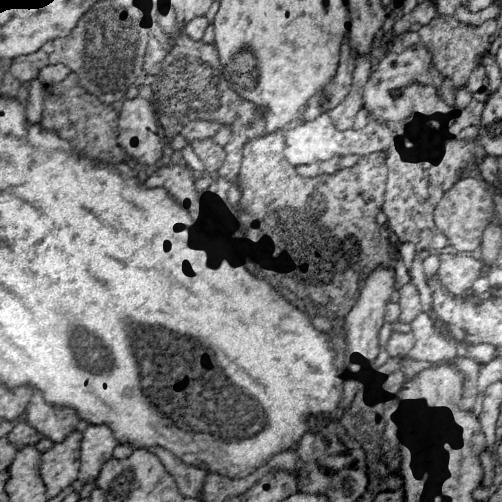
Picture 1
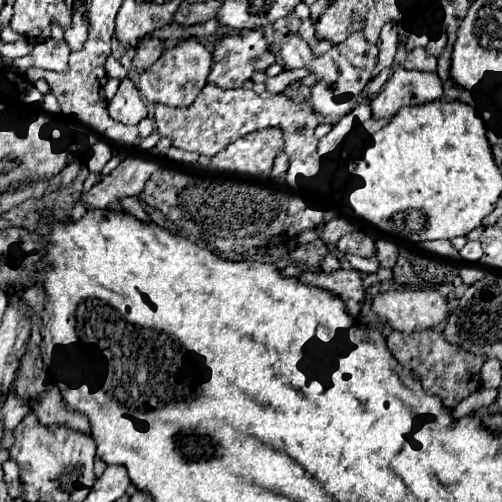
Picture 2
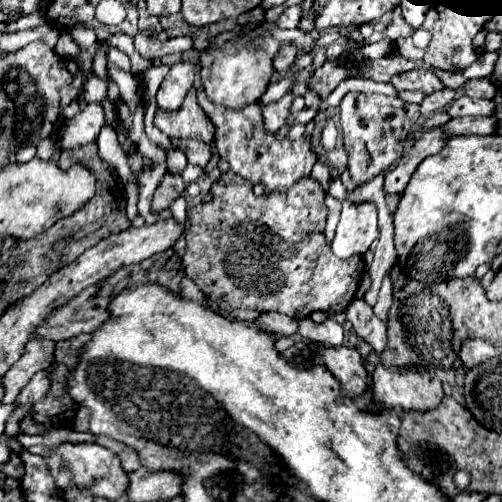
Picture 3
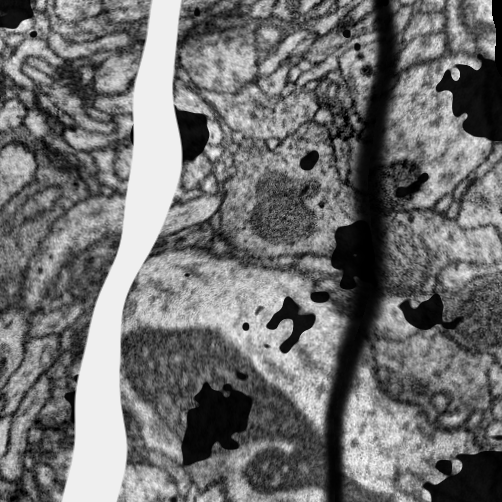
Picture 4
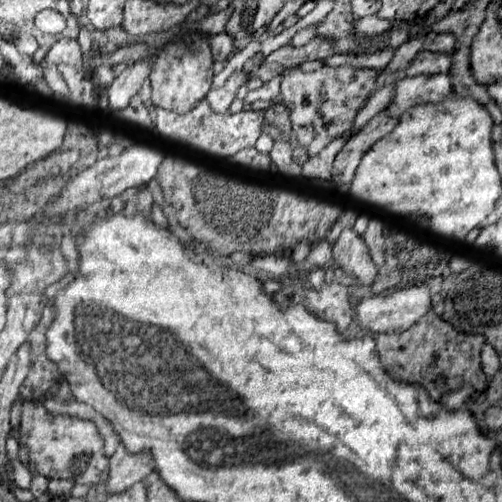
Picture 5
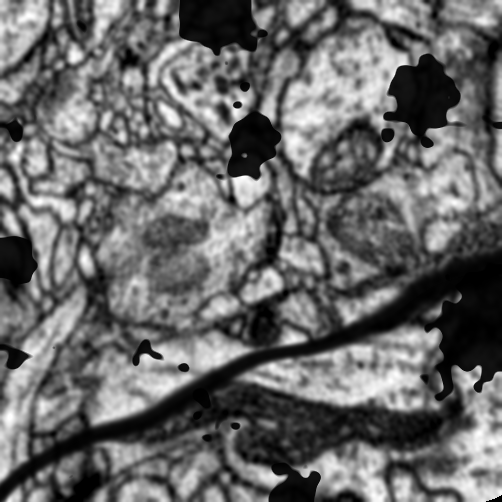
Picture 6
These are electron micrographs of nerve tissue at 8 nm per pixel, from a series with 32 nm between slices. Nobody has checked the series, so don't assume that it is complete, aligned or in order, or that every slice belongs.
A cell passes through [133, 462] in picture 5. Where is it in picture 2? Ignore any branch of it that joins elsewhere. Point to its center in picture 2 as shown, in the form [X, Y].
[113, 485]

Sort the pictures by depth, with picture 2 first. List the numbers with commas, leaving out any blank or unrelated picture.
2, 1, 5, 4, 3, 6

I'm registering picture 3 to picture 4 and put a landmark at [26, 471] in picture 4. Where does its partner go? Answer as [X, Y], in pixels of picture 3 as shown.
[15, 460]

